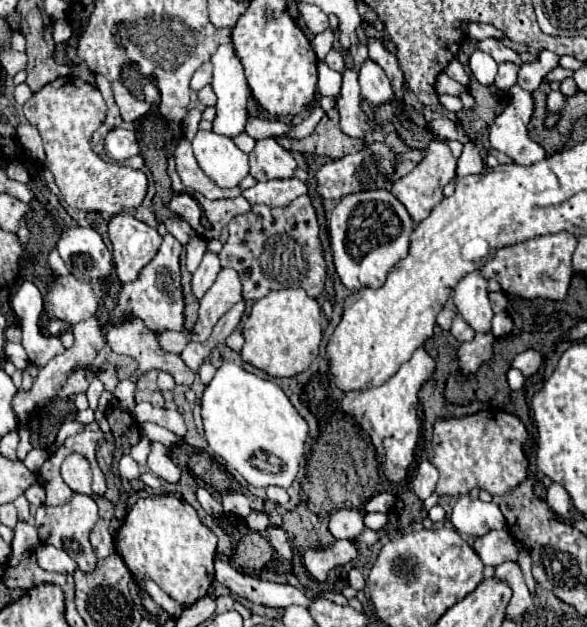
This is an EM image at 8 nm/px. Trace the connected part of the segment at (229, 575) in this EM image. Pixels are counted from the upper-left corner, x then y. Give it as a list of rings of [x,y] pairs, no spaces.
[[[216,559],[216,581],[228,587],[232,593],[246,597],[252,603],[260,603],[266,607],[288,607],[288,605],[310,605],[310,599],[292,585],[278,585],[272,581],[264,581],[260,577],[244,575],[234,569],[230,563]]]

